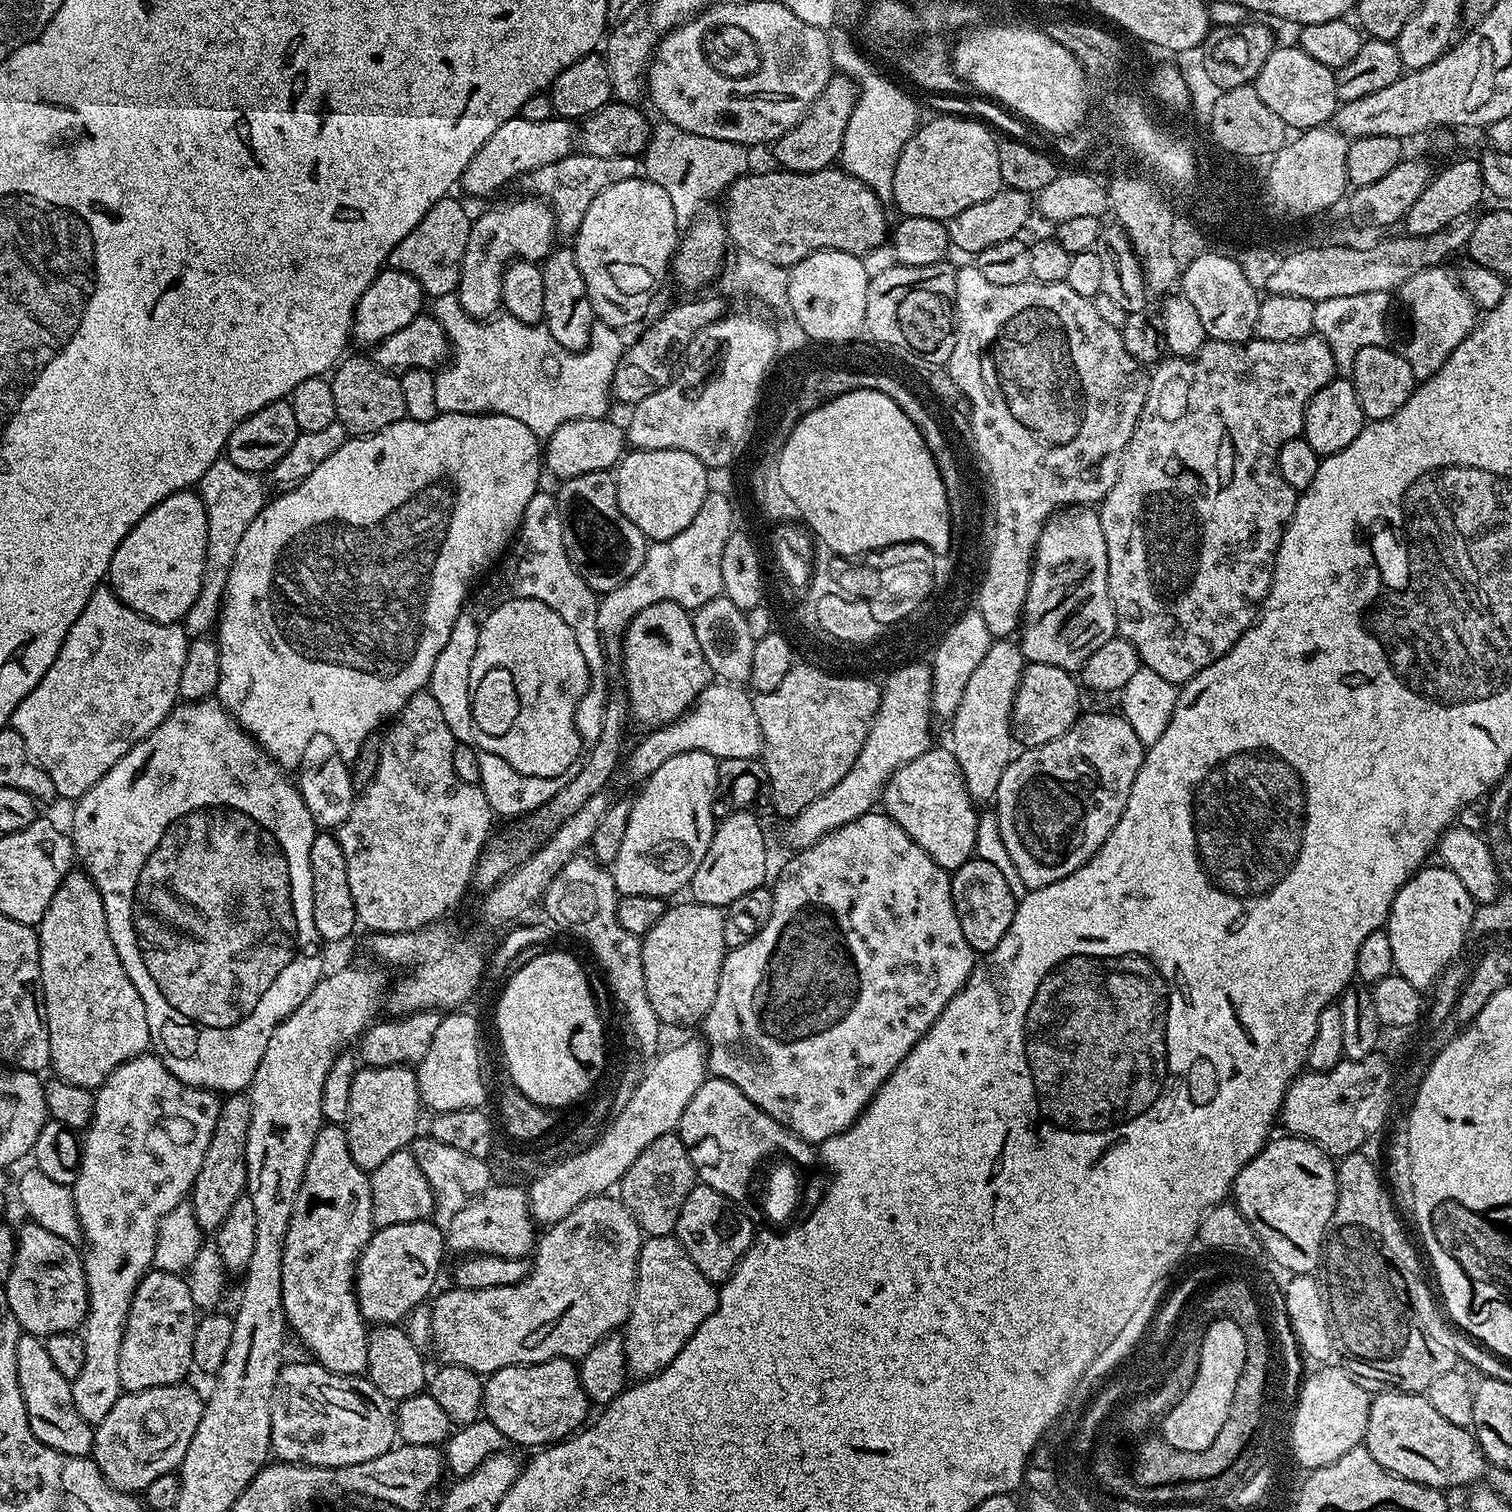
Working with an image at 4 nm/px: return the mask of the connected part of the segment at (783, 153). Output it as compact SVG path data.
M843 74L832 75L826 90L813 104L808 115L802 117L793 128L786 130L786 134L782 134L771 145L772 156L780 163L777 165L783 171L802 174L833 167L840 159L843 135L846 134L847 122L854 113L857 91L857 82L851 77Z

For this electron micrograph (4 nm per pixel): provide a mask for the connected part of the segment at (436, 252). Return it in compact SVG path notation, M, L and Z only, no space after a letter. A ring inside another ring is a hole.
M455 195L443 196L430 210L426 218L394 246L388 256L387 267L410 274L422 286L425 297L435 298L455 292L460 281L460 263L466 254L466 242L470 242L470 226L473 217L455 200Z

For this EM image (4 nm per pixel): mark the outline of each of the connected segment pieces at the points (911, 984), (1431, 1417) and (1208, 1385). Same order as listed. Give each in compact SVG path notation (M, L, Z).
M882 810L862 814L862 818L854 818L854 822L846 822L846 826L828 832L821 840L814 842L814 846L801 848L792 854L770 891L772 909L770 918L766 918L766 926L762 926L750 942L731 949L722 962L714 1002L702 1021L708 1072L717 1080L734 1082L734 1086L738 1086L738 1090L742 1090L754 1106L770 1114L774 1122L788 1128L807 1144L819 1146L832 1136L845 1132L863 1114L898 1062L902 1062L902 1058L906 1058L906 1054L910 1054L913 1046L927 1034L930 1026L934 1026L938 1014L946 1010L950 998L964 989L978 956L970 942L966 942L962 926L958 926L958 914L952 901L951 875Z
M1395 1390L1377 1392L1380 1393L1372 1396L1363 1447L1378 1466L1395 1476L1441 1490L1477 1483L1475 1480L1486 1469L1486 1461L1484 1451L1469 1429L1446 1422L1446 1418L1430 1406L1427 1395Z
M1220 1319L1215 1327L1204 1330L1200 1338L1200 1357L1196 1363L1193 1384L1182 1400L1162 1416L1164 1441L1174 1446L1174 1450L1183 1452L1206 1450L1206 1446L1214 1442L1218 1430L1222 1430L1226 1422L1226 1414L1230 1414L1230 1402L1234 1402L1234 1390L1238 1387L1238 1377L1246 1362L1246 1341L1237 1323L1232 1320Z

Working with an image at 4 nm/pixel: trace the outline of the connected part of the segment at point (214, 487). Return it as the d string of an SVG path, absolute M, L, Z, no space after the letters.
M220 457L203 474L196 488L207 514L206 562L203 564L202 587L182 621L182 627L189 639L203 639L209 635L219 621L223 604L226 580L237 554L238 543L266 503L263 480L257 473L241 470L227 457Z

